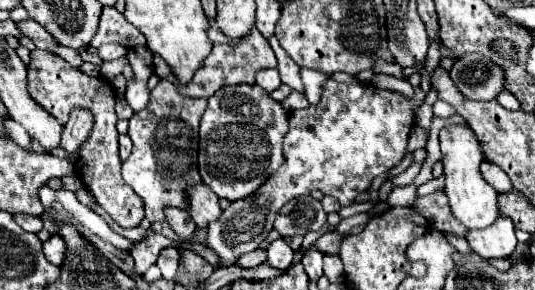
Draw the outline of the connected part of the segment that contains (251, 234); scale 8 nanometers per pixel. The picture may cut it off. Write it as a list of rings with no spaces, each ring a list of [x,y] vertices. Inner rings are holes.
[[[332,78],[324,84],[324,94],[316,106],[308,106],[304,110],[296,110],[288,118],[288,134],[284,136],[284,164],[248,198],[234,200],[222,214],[220,220],[208,224],[204,246],[214,250],[220,266],[234,266],[240,256],[256,250],[272,232],[274,220],[280,208],[296,196],[306,196],[312,190],[320,190],[324,194],[334,196],[342,206],[354,204],[354,198],[360,192],[366,192],[372,186],[372,180],[380,174],[398,166],[406,153],[408,136],[414,128],[414,118],[418,108],[424,104],[426,94],[418,86],[414,96],[408,98],[400,92],[382,90],[374,84],[340,84]]]

